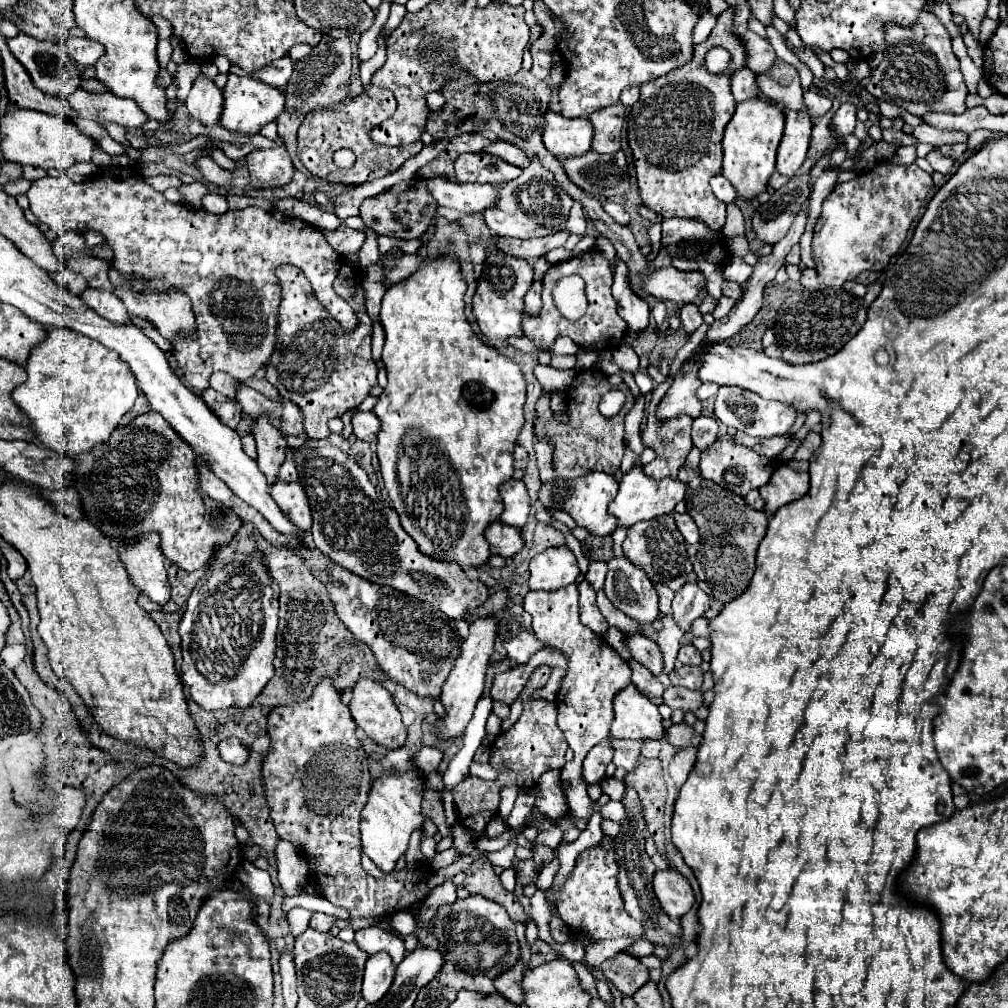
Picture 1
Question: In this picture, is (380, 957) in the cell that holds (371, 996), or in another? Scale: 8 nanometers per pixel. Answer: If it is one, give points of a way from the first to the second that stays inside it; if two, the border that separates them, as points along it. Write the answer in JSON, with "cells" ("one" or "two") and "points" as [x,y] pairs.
{"cells":"one","points":[[370,986]]}

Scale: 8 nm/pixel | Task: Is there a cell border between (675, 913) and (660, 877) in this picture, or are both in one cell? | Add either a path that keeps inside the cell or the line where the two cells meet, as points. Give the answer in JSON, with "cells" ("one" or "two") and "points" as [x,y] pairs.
{"cells":"one","points":[[672,909]]}

